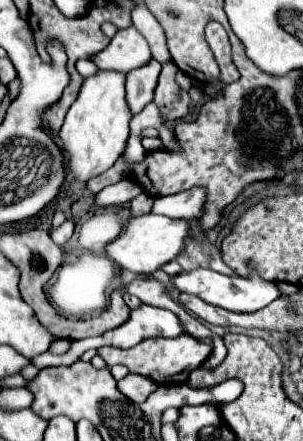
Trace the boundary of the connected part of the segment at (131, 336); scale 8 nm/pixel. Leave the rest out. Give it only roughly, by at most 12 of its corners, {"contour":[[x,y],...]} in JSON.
{"contour":[[147,304],[119,328],[75,340],[63,356],[43,352],[37,368],[69,366],[89,348],[131,348],[147,338],[179,336],[177,316]]}

